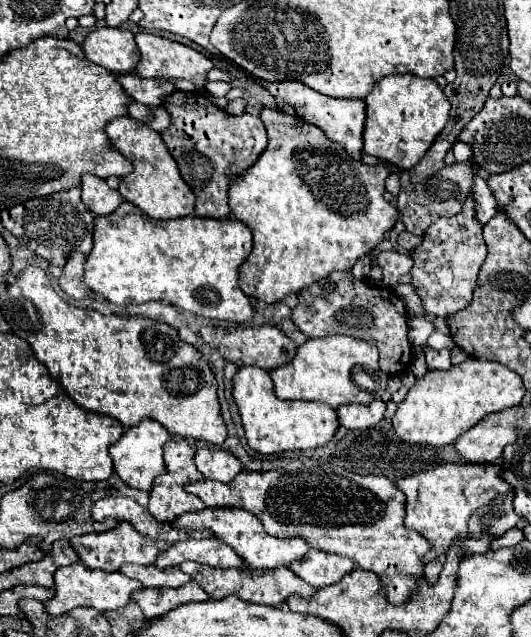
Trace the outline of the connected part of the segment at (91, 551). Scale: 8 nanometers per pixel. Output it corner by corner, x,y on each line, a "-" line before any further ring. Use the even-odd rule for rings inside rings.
127,521
117,523
117,527
111,529
111,531
107,531
107,533
89,533
89,535
83,535
83,537
73,537
71,539
71,545
75,545
75,551
79,553
79,559
87,567
103,569
107,573
117,571
123,563
153,565
155,563
155,557
169,547
169,543
165,543
165,541
153,541
149,537
139,535

